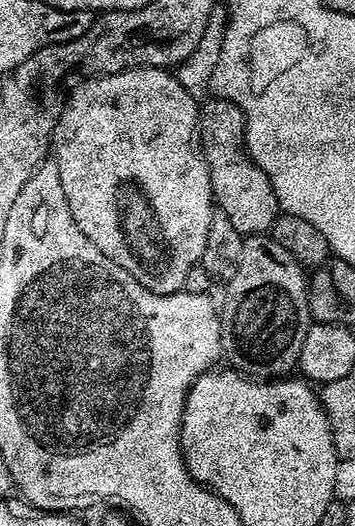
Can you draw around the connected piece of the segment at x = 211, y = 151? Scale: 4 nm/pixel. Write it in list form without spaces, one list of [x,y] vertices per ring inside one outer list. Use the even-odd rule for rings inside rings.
[[[213,96],[200,107],[201,153],[209,165],[213,201],[216,209],[243,236],[265,234],[272,231],[278,216],[277,197],[271,188],[271,180],[249,159],[245,148],[245,117],[231,100]],[[209,102],[209,103],[208,103]],[[206,104],[206,106],[205,106]]]

